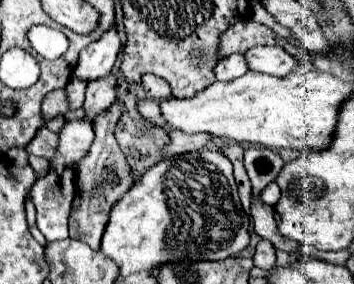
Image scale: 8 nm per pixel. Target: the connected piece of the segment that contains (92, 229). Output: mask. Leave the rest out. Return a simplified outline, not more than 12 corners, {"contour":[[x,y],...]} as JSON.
{"contour":[[95,120],[75,170],[69,238],[99,250],[113,204],[135,184],[113,128]]}

